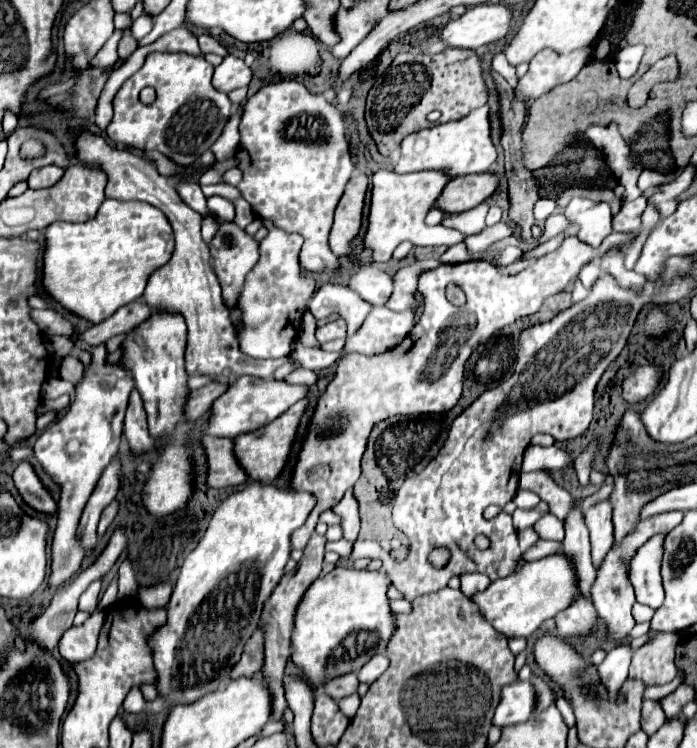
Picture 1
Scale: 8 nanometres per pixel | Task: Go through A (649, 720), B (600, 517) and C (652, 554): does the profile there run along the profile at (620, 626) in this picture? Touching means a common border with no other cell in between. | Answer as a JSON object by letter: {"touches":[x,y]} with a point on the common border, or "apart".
{"A":"apart","B":{"touches":[605,555]},"C":{"touches":[631,560]}}

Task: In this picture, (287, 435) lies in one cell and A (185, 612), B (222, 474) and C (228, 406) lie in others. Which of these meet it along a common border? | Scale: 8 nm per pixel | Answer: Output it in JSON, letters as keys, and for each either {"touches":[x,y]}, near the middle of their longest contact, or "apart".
{"A":{"touches":[261,480]},"B":{"touches":[238,461]},"C":{"touches":[272,421]}}

